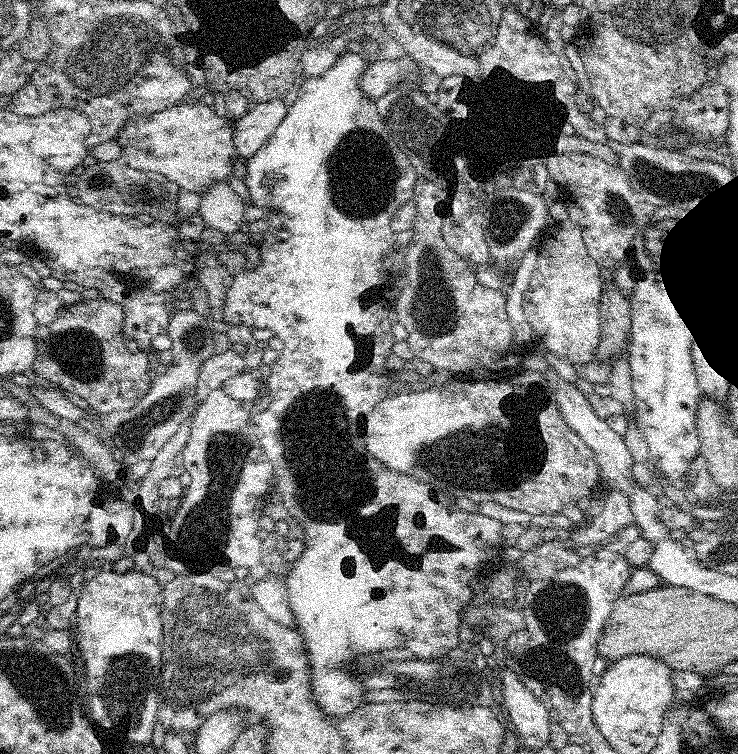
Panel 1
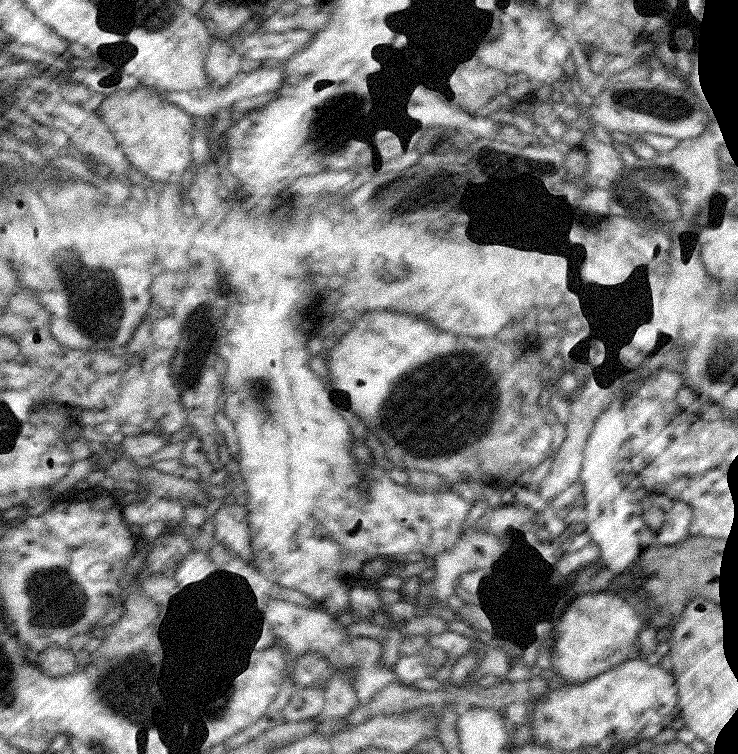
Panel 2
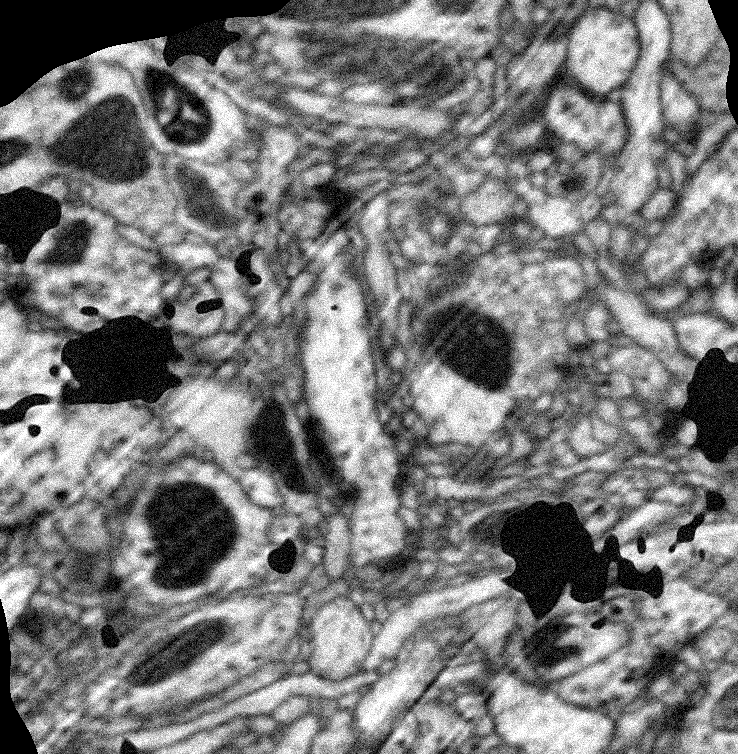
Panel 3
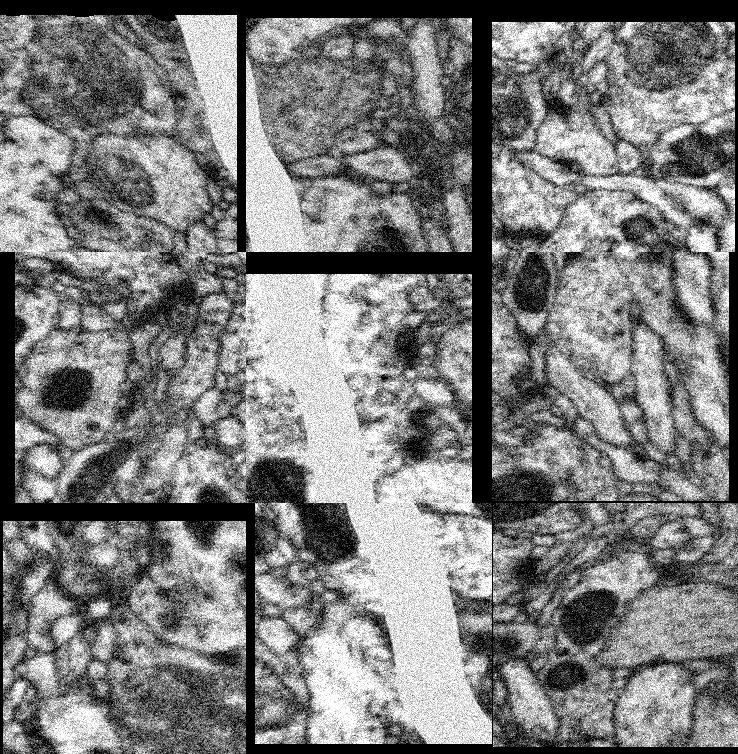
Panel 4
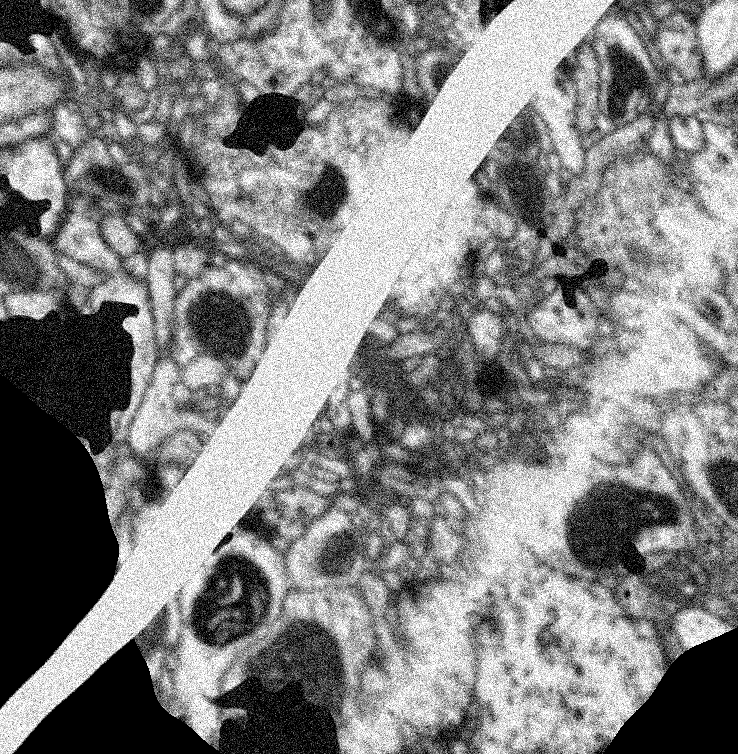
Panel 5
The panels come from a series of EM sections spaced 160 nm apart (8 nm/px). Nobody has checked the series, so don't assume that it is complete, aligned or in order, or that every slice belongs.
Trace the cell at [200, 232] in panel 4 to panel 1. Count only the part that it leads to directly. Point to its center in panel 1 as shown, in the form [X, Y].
[221, 207]

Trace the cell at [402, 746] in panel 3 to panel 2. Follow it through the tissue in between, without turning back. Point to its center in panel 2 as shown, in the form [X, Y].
[222, 64]

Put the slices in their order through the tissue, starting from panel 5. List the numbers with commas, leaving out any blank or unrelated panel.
5, 3, 2, 1, 4

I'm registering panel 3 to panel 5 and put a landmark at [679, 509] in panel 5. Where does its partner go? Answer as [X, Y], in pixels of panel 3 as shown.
[190, 579]

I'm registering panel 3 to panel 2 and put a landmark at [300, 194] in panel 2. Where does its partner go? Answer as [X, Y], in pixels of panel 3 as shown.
[435, 566]

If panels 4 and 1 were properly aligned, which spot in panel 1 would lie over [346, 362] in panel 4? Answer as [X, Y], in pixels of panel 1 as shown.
[339, 306]

